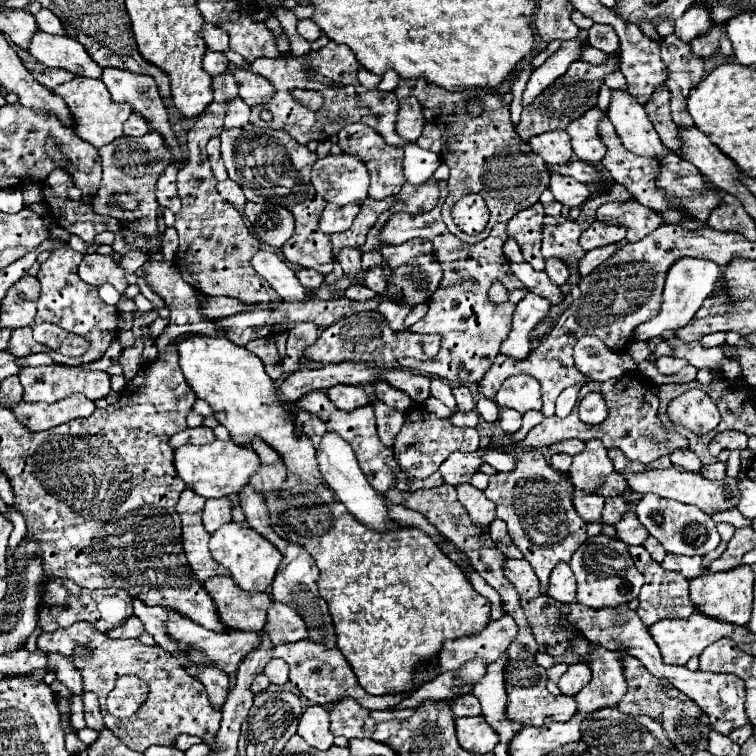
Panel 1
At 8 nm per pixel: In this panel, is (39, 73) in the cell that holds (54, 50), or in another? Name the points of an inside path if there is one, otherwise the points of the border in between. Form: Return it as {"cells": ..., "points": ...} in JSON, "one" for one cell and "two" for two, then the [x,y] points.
{"cells":"two","points":[[38,62],[45,64],[46,66],[48,66],[48,68],[61,68],[62,70],[68,70],[68,72],[72,72],[72,74],[75,76]]}

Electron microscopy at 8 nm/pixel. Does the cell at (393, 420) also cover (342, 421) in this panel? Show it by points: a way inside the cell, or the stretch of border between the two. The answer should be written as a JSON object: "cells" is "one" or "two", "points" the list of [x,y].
{"cells":"two","points":[[371,403],[374,409],[378,436],[380,437],[381,443],[384,443],[385,447],[391,447]]}

